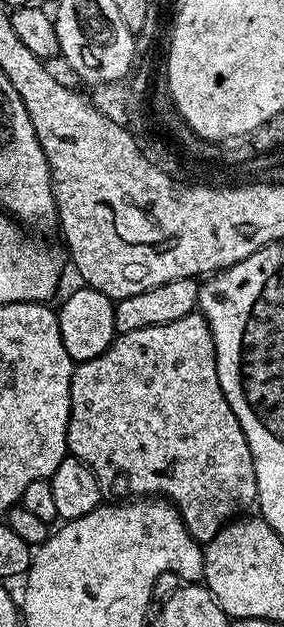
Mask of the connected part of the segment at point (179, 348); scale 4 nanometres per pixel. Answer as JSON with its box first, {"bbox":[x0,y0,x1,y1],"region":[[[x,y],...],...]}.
{"bbox":[67,312,257,544],"region":[[[198,312],[187,314],[181,320],[173,320],[164,326],[137,328],[137,332],[116,333],[101,356],[93,360],[85,360],[76,365],[71,377],[71,411],[69,412],[69,428],[67,429],[67,448],[72,458],[79,458],[86,466],[91,467],[100,491],[104,495],[112,494],[115,500],[142,500],[148,496],[162,496],[178,510],[183,517],[187,530],[195,537],[196,542],[206,544],[221,532],[228,522],[238,519],[240,515],[256,505],[257,472],[253,468],[253,456],[249,452],[249,444],[245,440],[245,432],[241,432],[241,424],[237,424],[237,416],[233,416],[233,408],[229,408],[229,400],[225,400],[225,392],[221,392],[221,384],[217,380],[217,360],[215,345],[207,319]]]}

